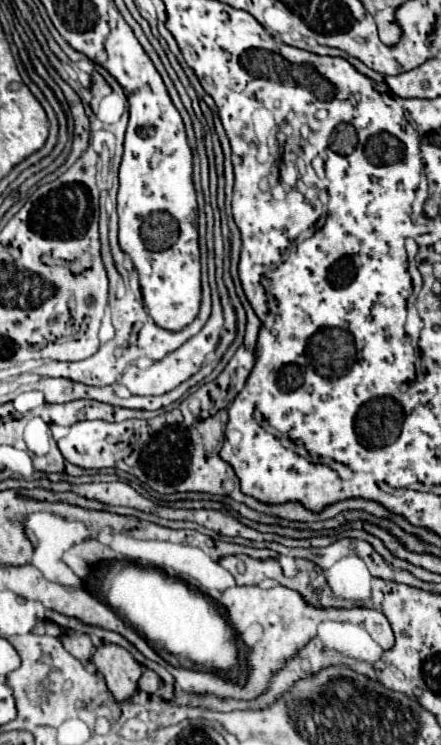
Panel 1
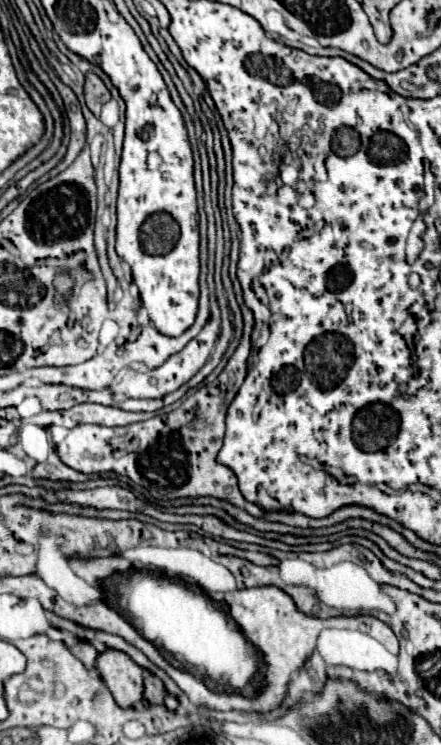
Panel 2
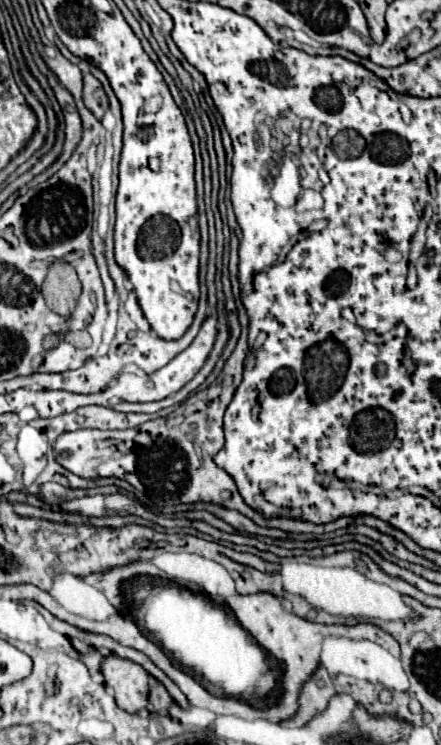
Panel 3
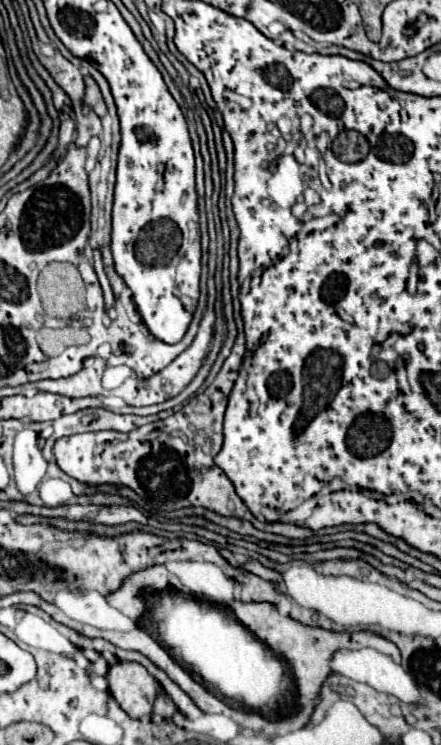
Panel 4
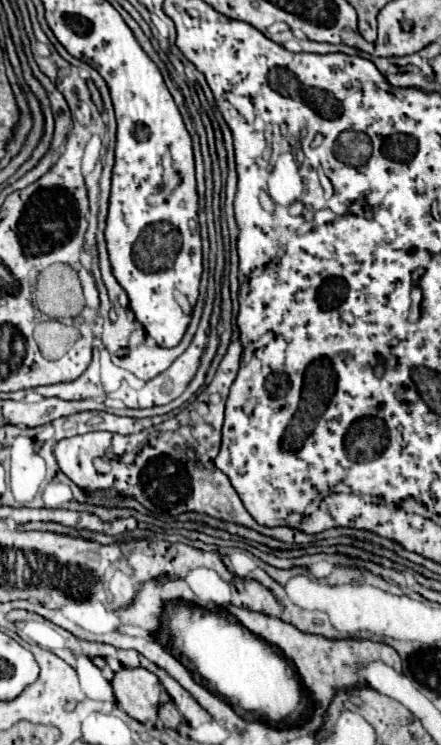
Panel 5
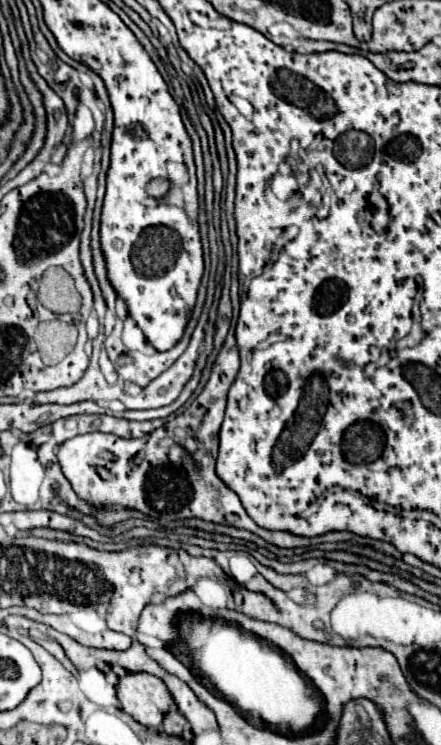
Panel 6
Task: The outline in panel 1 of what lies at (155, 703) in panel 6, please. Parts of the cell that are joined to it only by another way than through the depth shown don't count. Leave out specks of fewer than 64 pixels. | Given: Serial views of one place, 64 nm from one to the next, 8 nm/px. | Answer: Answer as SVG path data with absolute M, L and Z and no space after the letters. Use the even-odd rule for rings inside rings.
M104 642L94 650L92 662L96 670L104 674L106 684L118 702L128 700L138 690L142 666L122 646Z

